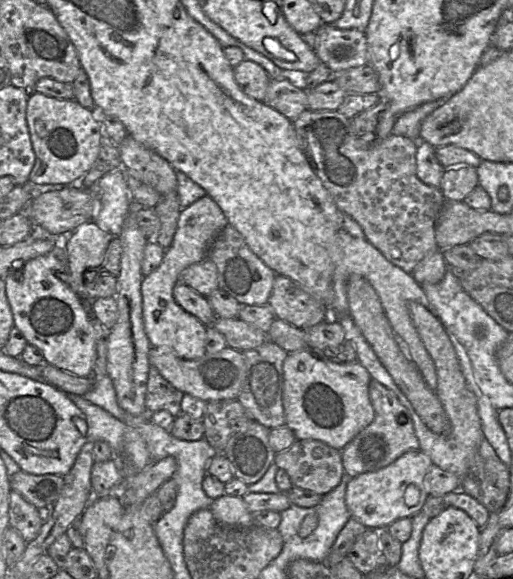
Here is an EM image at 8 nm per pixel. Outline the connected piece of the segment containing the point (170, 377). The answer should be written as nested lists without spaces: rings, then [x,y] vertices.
[[[228,346],[216,353],[205,353],[201,358],[194,360],[183,359],[166,349],[151,348],[149,361],[176,389],[207,403],[219,400],[237,400],[246,375],[242,352]]]

